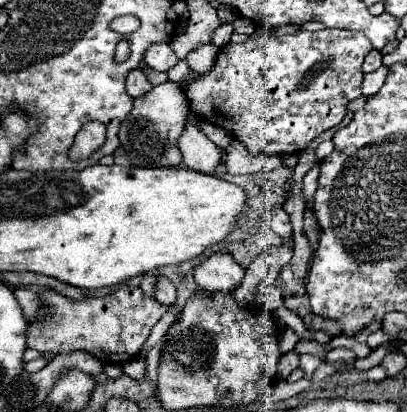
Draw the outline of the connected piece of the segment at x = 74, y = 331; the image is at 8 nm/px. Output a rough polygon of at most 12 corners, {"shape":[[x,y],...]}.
{"shape":[[137,286],[53,304],[27,346],[135,360],[169,306]]}

